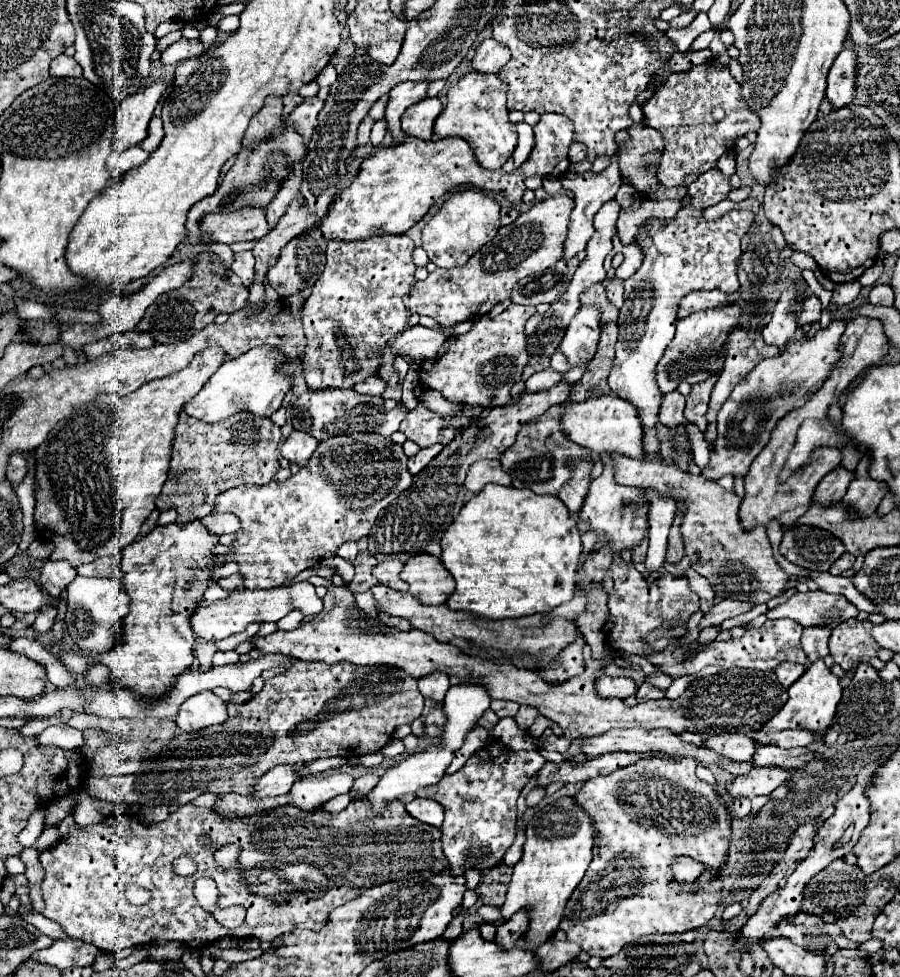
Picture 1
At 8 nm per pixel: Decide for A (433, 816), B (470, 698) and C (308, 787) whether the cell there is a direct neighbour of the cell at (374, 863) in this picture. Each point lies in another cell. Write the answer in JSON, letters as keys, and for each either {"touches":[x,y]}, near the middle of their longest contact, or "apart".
{"A":{"touches":[419,820]},"B":{"touches":[384,810]},"C":{"touches":[303,810]}}

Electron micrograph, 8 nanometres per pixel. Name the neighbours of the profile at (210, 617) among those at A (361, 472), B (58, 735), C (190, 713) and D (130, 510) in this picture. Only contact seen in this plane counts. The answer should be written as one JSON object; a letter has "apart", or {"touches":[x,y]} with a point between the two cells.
{"A":{"touches":[263,588]},"B":"apart","C":"apart","D":"apart"}

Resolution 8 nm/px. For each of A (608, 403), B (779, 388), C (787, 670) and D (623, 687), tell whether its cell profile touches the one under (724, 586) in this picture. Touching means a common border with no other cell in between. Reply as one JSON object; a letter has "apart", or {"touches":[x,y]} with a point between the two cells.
{"A":{"touches":[623,454]},"B":{"touches":[707,478]},"C":"apart","D":"apart"}

